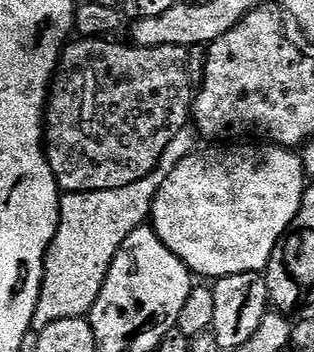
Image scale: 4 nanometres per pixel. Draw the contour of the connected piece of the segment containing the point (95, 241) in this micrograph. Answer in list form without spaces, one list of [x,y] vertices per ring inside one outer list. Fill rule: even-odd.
[[[184,128],[180,135],[176,135],[176,139],[172,139],[172,143],[168,143],[168,147],[164,147],[164,155],[160,155],[157,167],[144,179],[128,183],[128,187],[119,189],[67,193],[59,200],[56,235],[46,248],[40,299],[36,303],[30,324],[35,334],[42,333],[44,327],[52,327],[52,323],[60,323],[60,319],[89,315],[96,299],[100,299],[104,279],[112,267],[112,259],[116,259],[116,251],[120,251],[120,243],[124,243],[124,239],[128,239],[132,231],[147,224],[150,209],[154,206],[164,179],[168,179],[172,170],[189,153],[195,152],[194,141],[196,142],[195,130]]]

